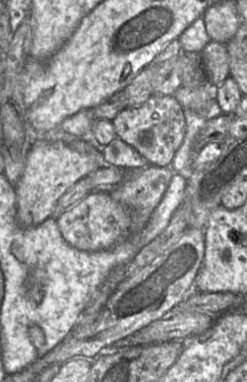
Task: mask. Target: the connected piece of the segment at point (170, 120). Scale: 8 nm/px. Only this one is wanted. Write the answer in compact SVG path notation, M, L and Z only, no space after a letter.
M152 95L137 107L125 108L111 121L118 138L135 149L149 165L169 167L183 142L186 122L183 108L173 95Z

